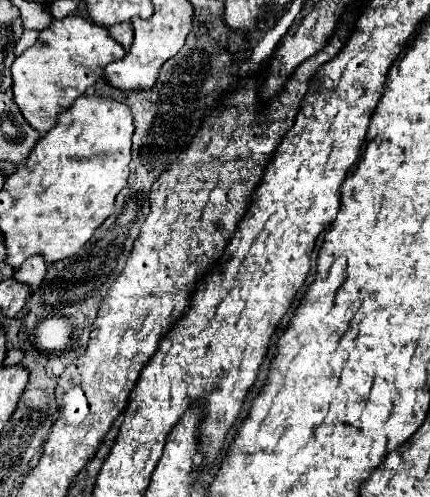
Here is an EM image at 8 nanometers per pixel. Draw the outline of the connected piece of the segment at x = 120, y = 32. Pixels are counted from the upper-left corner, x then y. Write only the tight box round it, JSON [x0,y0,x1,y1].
[109,21,133,49]

